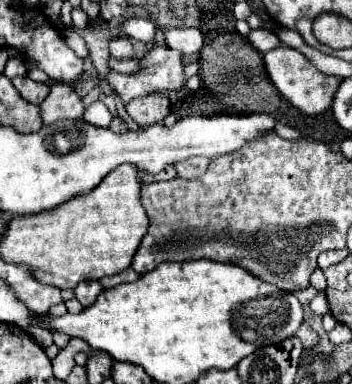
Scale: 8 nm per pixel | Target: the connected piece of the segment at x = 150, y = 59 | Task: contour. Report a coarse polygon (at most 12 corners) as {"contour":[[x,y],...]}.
{"contour":[[152,45],[138,75],[108,75],[122,103],[184,87],[180,53]]}

